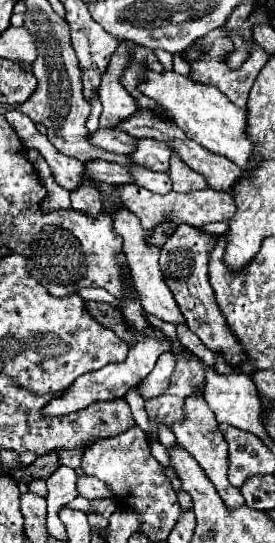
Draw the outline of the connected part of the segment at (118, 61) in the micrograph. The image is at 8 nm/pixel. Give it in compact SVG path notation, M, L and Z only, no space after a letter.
M125 41L121 49L117 49L99 87L99 101L103 105L99 127L103 129L115 129L121 121L129 119L137 111L135 99L123 89L119 79L129 63L129 49L137 49L137 45L133 41Z

